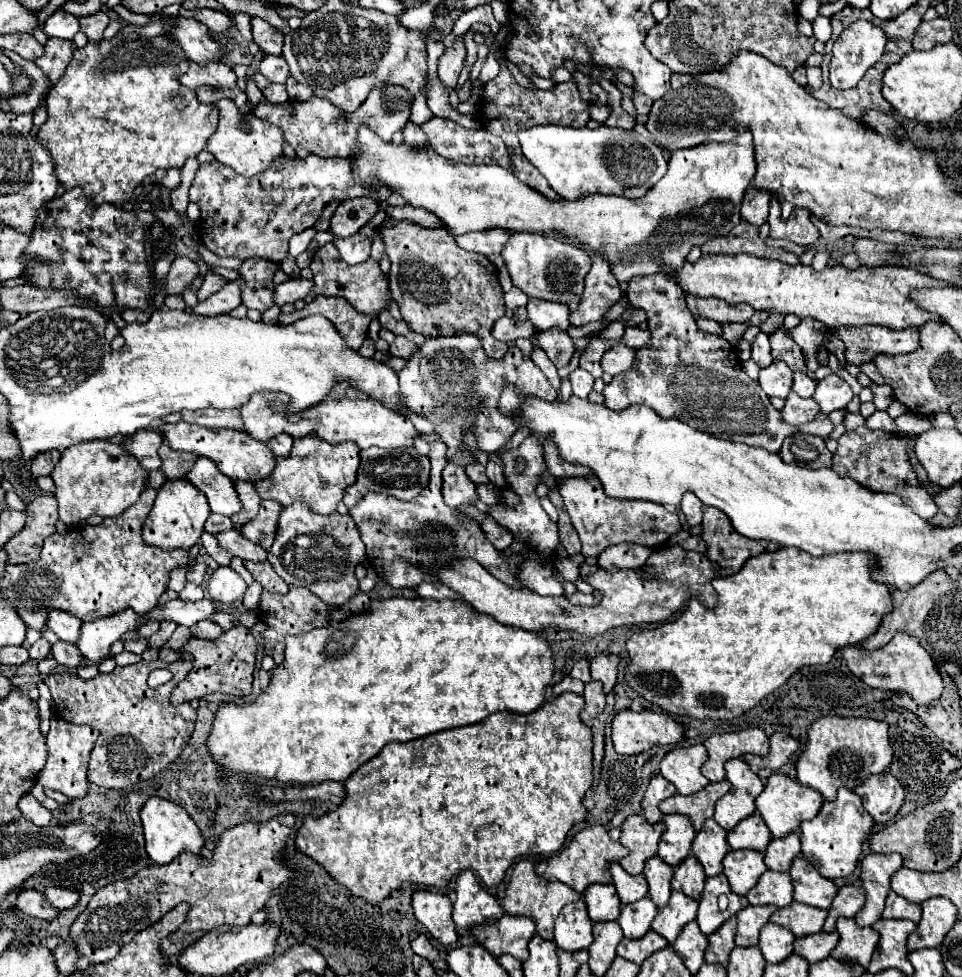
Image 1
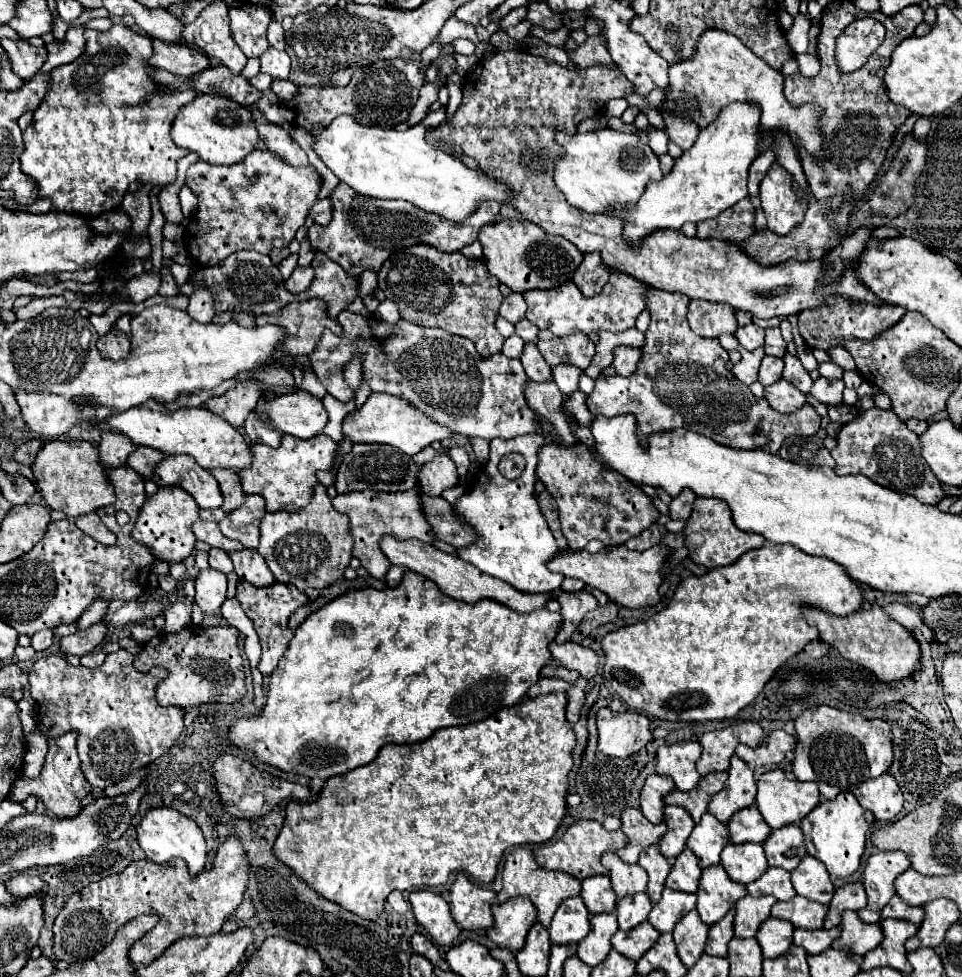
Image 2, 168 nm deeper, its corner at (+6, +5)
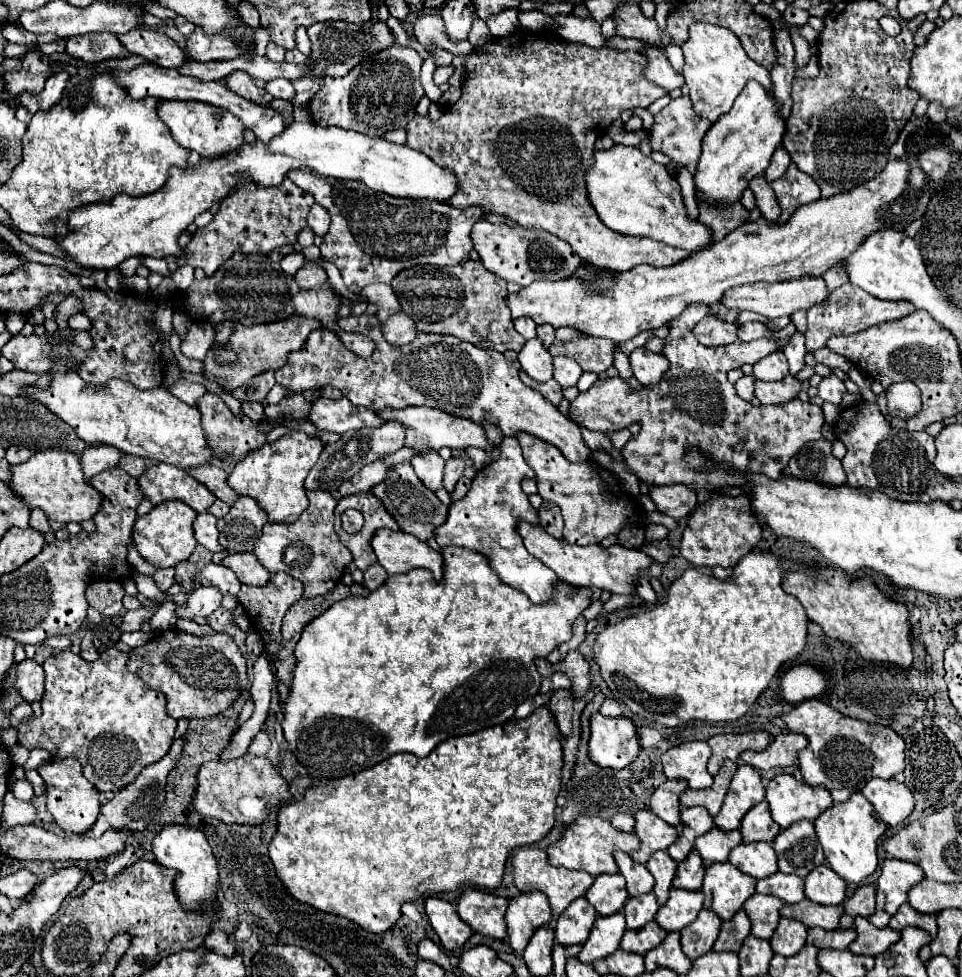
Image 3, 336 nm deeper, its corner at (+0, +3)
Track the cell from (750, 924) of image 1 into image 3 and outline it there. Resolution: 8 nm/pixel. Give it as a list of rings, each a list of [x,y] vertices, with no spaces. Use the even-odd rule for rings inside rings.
[[[752,895],[744,903],[744,911],[748,913],[752,921],[752,935],[760,939],[770,939],[774,929],[780,921],[780,907],[784,905],[782,899],[776,899],[772,895]]]

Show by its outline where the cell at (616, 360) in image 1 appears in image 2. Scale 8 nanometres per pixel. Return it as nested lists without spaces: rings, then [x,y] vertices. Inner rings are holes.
[[[616,347],[612,367],[616,369],[618,375],[630,375],[630,373],[634,373],[634,367],[638,365],[638,359],[640,359],[640,349]]]

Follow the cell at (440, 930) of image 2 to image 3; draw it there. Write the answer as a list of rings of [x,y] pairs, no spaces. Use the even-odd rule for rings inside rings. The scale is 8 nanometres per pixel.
[[[438,897],[426,899],[426,915],[430,919],[432,929],[440,937],[440,943],[448,951],[458,951],[472,935],[470,925],[466,925],[452,903],[446,903]]]

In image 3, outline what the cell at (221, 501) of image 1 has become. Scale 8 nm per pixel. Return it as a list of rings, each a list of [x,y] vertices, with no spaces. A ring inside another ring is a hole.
[[[164,463],[146,469],[146,473],[138,477],[138,487],[152,505],[160,505],[164,501],[182,501],[196,513],[206,511],[216,501],[216,497],[186,471]]]

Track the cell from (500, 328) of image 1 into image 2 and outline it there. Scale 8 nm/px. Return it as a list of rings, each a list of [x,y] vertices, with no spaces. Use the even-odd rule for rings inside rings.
[[[520,319],[516,325],[516,335],[520,335],[526,343],[534,343],[536,341],[536,333],[538,333],[538,327],[534,323],[530,323],[528,319]]]

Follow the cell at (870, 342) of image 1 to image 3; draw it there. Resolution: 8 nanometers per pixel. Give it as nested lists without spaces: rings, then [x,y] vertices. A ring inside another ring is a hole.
[[[842,285],[836,291],[832,291],[830,299],[824,305],[814,305],[808,309],[806,319],[808,319],[808,329],[806,329],[806,349],[816,351],[826,345],[826,341],[832,335],[852,335],[860,333],[872,325],[884,323],[884,321],[894,321],[900,317],[906,317],[914,311],[914,305],[910,301],[882,301],[872,297],[870,293],[856,289],[854,285]]]

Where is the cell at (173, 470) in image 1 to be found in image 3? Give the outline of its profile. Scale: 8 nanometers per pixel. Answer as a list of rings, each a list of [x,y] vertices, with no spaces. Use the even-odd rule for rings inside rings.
[[[122,455],[120,463],[118,463],[118,467],[132,477],[140,477],[140,473],[144,473],[150,465],[152,465],[152,461],[144,461],[142,457],[128,457],[128,455]]]

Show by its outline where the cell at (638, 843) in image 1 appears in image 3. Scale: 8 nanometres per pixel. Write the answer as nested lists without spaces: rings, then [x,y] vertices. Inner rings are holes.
[[[638,811],[636,815],[636,827],[634,833],[640,839],[640,849],[630,853],[630,857],[636,863],[646,863],[650,859],[652,853],[660,851],[660,849],[668,849],[676,839],[678,839],[678,831],[676,827],[668,825],[666,821],[662,821],[660,817],[656,817],[650,811]]]

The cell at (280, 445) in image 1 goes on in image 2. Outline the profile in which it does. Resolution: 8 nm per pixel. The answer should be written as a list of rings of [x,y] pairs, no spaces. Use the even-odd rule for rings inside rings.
[[[254,411],[248,415],[248,439],[250,443],[264,443],[264,445],[270,445],[270,447],[278,447],[280,445],[280,439],[282,435],[278,435],[278,431],[274,431],[272,427],[266,427],[266,423],[262,423]]]

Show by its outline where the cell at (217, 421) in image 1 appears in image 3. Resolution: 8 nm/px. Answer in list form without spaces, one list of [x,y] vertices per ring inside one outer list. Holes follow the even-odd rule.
[[[264,371],[250,381],[246,381],[242,387],[238,387],[232,395],[238,401],[264,401],[266,393],[274,387],[274,371]]]

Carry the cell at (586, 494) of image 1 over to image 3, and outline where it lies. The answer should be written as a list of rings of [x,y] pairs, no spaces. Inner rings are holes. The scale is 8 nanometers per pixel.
[[[528,433],[516,435],[526,463],[536,473],[538,495],[546,501],[552,501],[560,507],[564,517],[564,539],[572,545],[592,545],[600,543],[604,537],[612,533],[620,533],[620,529],[630,521],[630,517],[638,517],[638,507],[630,501],[628,495],[622,493],[618,479],[614,473],[590,463],[568,463],[564,455],[554,445],[540,441]]]

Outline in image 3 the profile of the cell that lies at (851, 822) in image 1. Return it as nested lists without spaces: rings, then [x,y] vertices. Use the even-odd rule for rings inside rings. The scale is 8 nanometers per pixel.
[[[854,793],[844,803],[834,803],[830,809],[826,809],[816,821],[816,835],[822,843],[824,855],[828,865],[848,883],[860,883],[864,877],[872,875],[878,867],[876,847],[878,839],[886,833],[888,825],[876,817],[876,811],[872,809],[872,803],[862,795]]]

